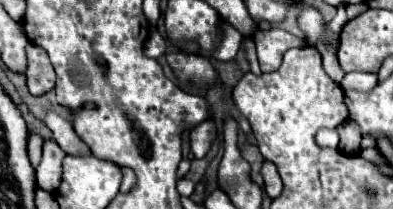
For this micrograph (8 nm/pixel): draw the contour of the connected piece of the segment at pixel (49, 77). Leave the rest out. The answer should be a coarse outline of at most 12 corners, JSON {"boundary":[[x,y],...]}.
{"boundary":[[28,45],[28,91],[52,91],[56,73],[42,47]]}

